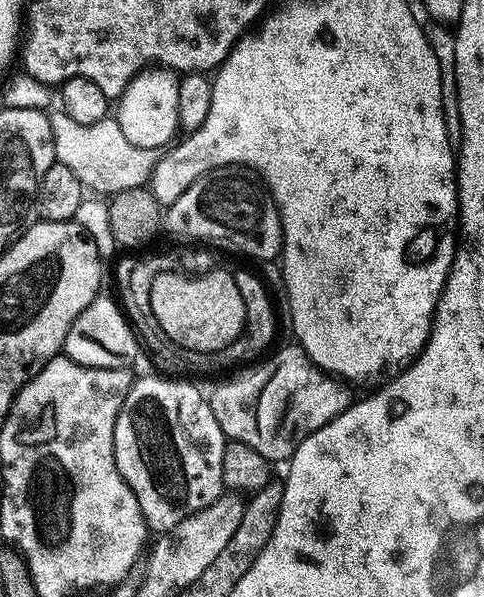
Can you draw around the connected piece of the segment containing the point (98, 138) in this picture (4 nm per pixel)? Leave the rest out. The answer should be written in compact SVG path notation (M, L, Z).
M64 110L48 113L53 131L56 163L67 166L75 178L79 178L82 189L112 194L140 188L146 183L154 165L159 159L156 148L140 148L127 142L127 134L117 124L116 119L106 118L90 124L79 124Z

